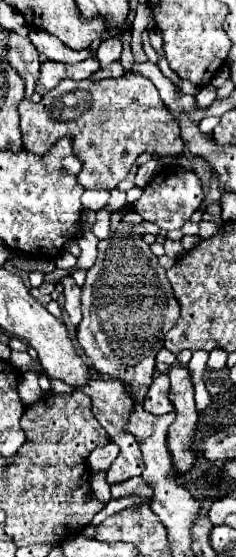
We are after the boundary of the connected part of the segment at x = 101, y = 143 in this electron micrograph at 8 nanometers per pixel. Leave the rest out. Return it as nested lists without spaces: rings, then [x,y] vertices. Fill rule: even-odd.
[[[124,74],[98,82],[62,80],[38,104],[24,98],[18,110],[22,140],[28,152],[44,154],[58,138],[74,138],[74,152],[84,162],[78,182],[90,190],[114,190],[142,152],[156,156],[180,156],[184,152],[178,124],[160,100],[156,86],[140,74]],[[52,110],[56,110],[56,116]]]

